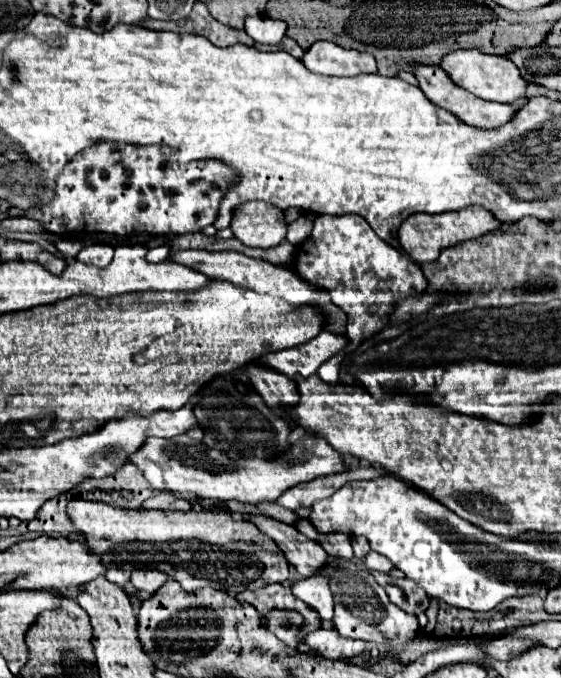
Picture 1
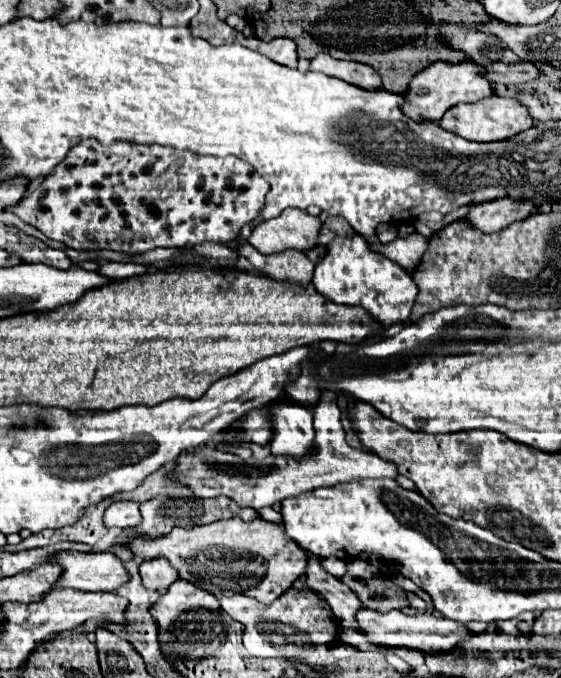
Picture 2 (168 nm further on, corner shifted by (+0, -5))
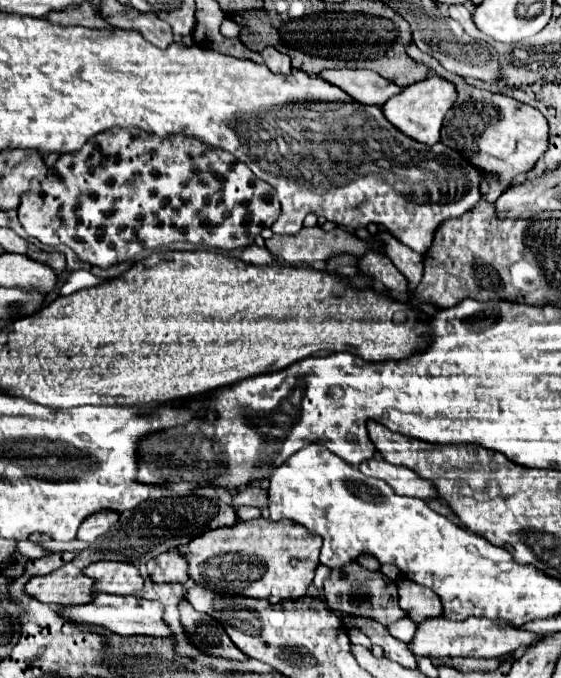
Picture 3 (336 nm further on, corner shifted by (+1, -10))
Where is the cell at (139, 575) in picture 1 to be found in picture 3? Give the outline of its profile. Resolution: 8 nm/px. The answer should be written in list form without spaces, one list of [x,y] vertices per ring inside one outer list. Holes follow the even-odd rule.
[[[167,551],[155,557],[147,565],[147,571],[153,583],[187,583],[189,579],[185,571],[185,559],[181,559],[181,555],[173,551]]]

